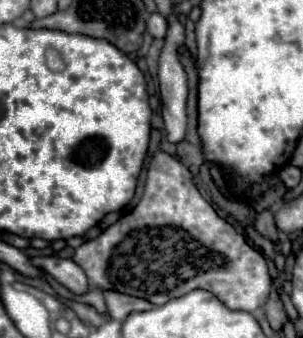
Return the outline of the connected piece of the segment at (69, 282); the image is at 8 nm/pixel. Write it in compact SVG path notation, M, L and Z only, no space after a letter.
M33 257L31 261L35 267L47 271L55 281L65 285L69 291L77 295L87 293L87 277L75 261L61 259L61 257Z

